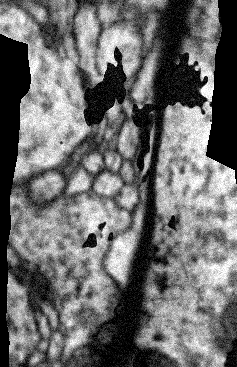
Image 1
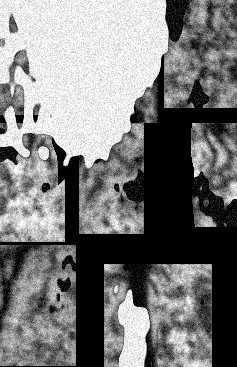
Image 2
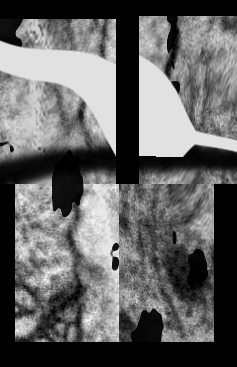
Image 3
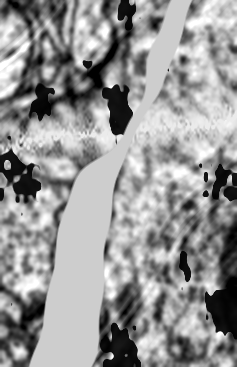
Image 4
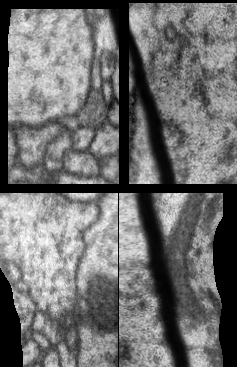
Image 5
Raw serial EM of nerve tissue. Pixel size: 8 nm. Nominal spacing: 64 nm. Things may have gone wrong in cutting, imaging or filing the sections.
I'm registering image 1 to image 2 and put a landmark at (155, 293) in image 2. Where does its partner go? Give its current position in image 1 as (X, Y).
(96, 15)

